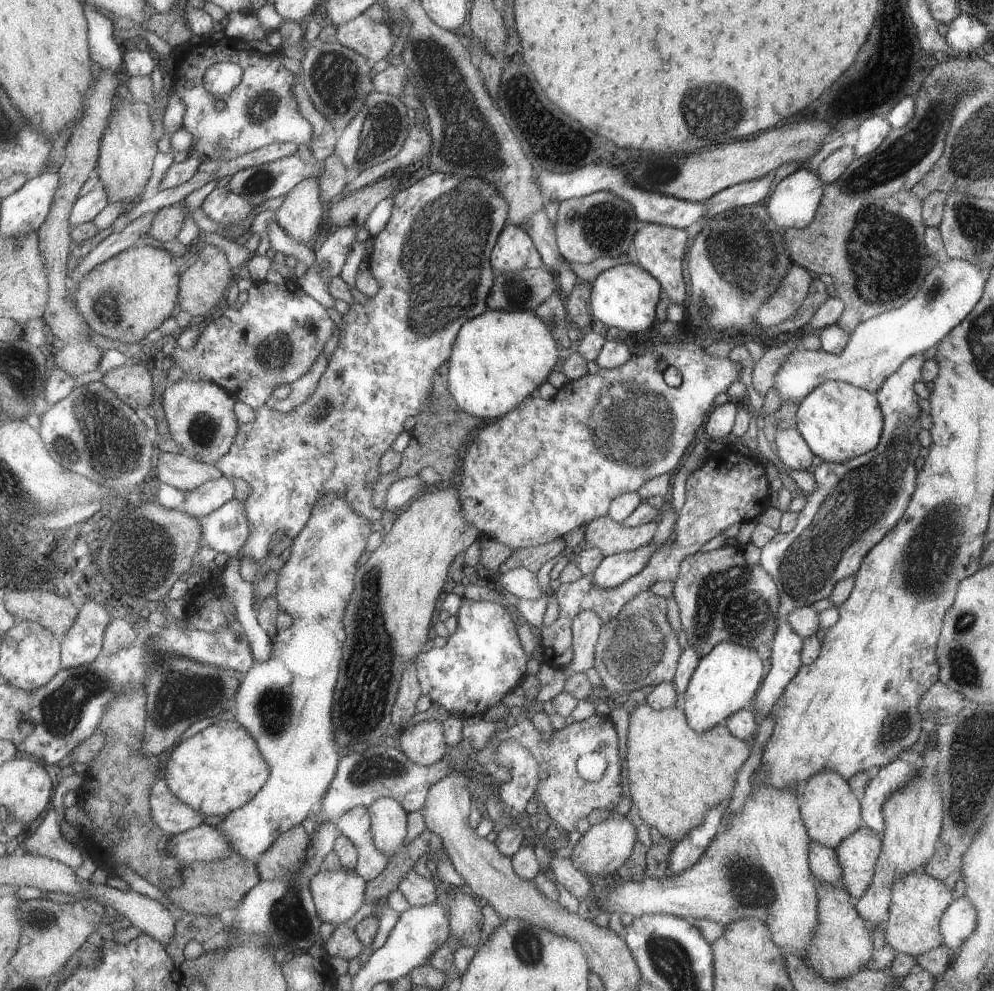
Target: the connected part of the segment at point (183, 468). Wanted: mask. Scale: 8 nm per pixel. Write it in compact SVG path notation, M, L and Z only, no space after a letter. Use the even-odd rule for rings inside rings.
M159 452L159 456L157 456L157 478L163 484L169 484L177 490L187 490L189 494L193 494L203 484L221 480L225 476L217 466L203 464L199 460L193 460L187 454Z

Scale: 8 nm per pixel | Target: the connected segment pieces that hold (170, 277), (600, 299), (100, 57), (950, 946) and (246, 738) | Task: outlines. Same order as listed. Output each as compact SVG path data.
M133 246L95 268L77 292L77 310L85 316L89 330L123 344L145 344L145 336L159 330L167 318L179 312L181 302L179 260L161 248Z
M623 264L623 266L611 268L611 270L603 272L595 280L593 286L595 288L593 288L593 298L591 298L591 310L593 310L593 316L597 318L597 322L601 322L609 328L625 330L625 332L643 332L643 330L649 330L657 322L655 310L661 300L663 286L643 266Z
M85 6L89 16L89 34L91 34L91 58L101 68L111 68L113 72L119 70L121 62L125 62L123 52L119 50L121 40L117 30L113 28L111 16L95 10L93 6Z
M965 898L953 900L953 906L949 906L945 914L941 914L941 922L937 926L937 930L941 932L941 946L949 952L957 950L957 946L961 946L965 938L969 938L973 928L975 928L973 906Z
M235 722L209 724L199 734L183 738L167 758L163 780L173 796L189 808L207 816L227 816L251 802L269 778L269 766L263 760L257 742Z

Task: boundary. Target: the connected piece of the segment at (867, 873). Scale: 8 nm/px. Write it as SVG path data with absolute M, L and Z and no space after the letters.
M865 826L847 834L835 848L837 862L841 864L841 890L849 894L849 898L861 898L865 890L869 890L869 882L873 882L873 866L877 866L877 854L881 854L881 838L877 832L867 830Z

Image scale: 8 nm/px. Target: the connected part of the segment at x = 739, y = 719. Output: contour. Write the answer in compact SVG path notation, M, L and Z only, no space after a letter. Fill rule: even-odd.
M719 642L711 654L701 658L695 674L691 676L689 688L683 696L685 716L689 716L689 726L697 732L711 730L713 726L725 726L737 740L751 742L759 732L759 722L751 708L745 704L761 690L763 682L763 662L753 646L743 646L743 642ZM743 708L743 710L739 710Z

